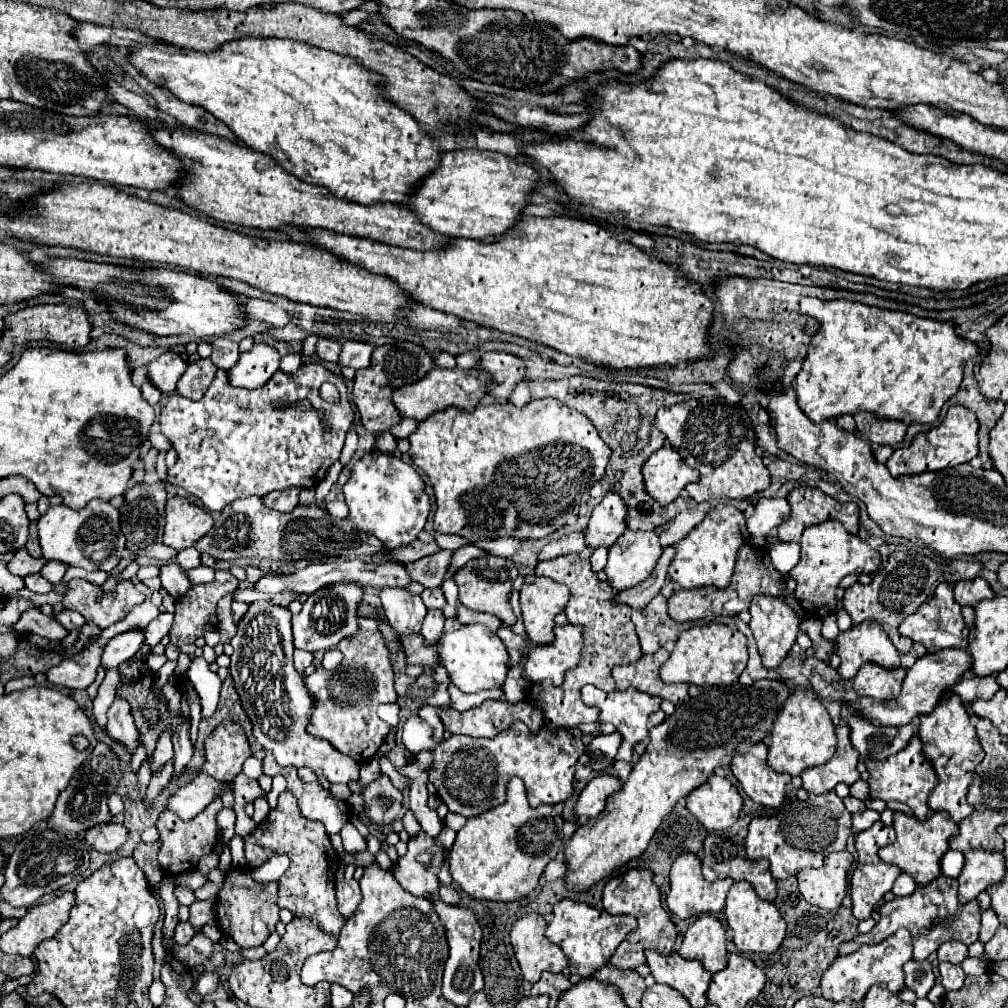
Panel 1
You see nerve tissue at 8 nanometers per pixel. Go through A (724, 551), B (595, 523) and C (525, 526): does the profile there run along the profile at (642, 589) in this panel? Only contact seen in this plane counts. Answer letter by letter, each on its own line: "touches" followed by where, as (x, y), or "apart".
A: touches (672, 560)
B: apart
C: apart

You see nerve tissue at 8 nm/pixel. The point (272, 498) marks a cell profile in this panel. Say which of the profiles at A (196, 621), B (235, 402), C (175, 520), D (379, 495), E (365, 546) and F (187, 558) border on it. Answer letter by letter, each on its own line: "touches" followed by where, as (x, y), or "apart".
A: apart
B: touches (283, 489)
C: apart
D: apart
E: touches (275, 509)
F: apart

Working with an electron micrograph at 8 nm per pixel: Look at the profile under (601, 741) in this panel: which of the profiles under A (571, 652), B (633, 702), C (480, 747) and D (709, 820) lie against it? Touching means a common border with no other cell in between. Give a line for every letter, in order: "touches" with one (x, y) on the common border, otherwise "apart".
A: apart
B: touches (620, 744)
C: touches (581, 754)
D: apart

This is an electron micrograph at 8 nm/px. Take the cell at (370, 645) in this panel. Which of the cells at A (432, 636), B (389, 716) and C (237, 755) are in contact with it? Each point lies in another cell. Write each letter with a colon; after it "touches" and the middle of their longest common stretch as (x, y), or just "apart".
A: apart
B: touches (380, 717)
C: apart

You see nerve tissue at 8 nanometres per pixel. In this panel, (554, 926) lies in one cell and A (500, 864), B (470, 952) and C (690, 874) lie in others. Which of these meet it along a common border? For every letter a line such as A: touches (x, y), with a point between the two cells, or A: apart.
A: apart
B: apart
C: apart

